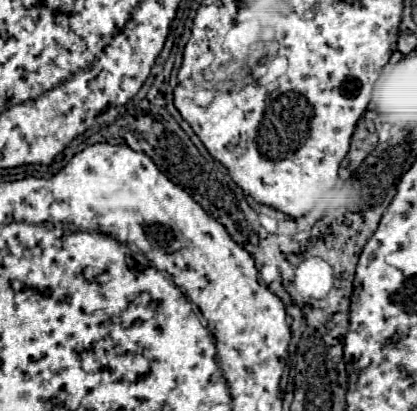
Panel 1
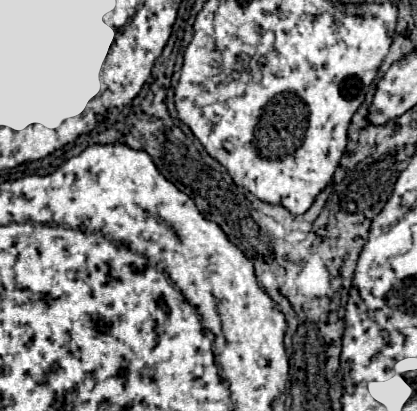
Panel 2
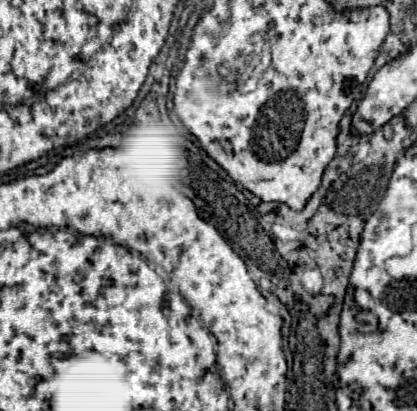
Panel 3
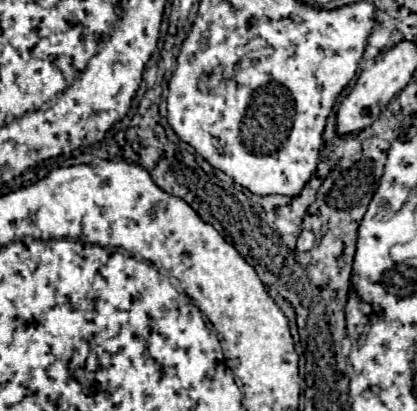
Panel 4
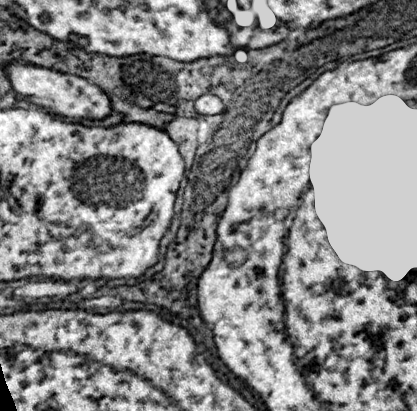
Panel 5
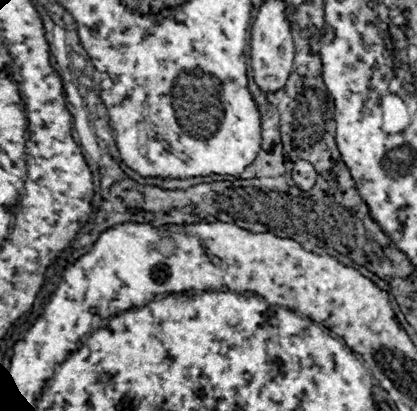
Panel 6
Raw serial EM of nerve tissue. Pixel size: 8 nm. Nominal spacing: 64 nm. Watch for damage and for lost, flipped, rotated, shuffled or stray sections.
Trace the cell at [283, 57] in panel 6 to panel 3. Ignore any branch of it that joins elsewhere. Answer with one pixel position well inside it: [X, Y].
[393, 90]

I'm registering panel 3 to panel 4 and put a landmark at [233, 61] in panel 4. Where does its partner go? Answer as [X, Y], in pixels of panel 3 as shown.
[248, 64]

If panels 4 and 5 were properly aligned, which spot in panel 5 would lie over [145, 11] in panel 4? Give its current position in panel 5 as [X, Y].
[44, 328]

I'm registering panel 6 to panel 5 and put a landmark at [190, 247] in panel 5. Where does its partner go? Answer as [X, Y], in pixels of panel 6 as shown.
[164, 200]

